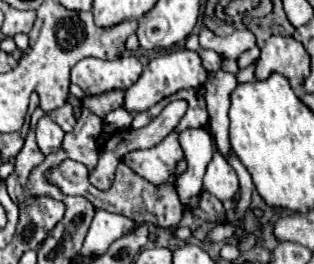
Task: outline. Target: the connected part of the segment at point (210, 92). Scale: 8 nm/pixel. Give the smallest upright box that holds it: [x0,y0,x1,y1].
[204,71,236,157]

